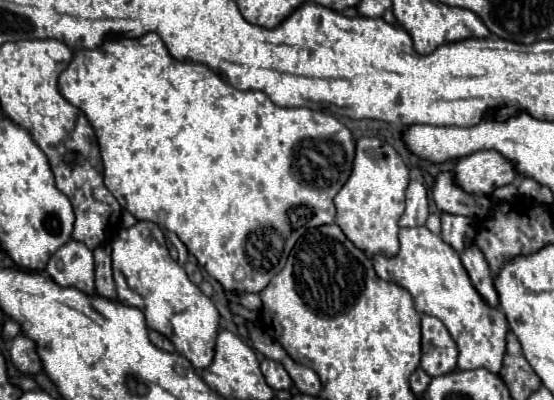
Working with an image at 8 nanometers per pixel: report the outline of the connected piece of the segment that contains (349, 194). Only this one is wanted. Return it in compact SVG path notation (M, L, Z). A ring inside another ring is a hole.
M357 139L355 161L347 183L335 195L335 223L343 233L367 255L393 257L399 251L399 217L405 211L405 189L409 185L409 169L399 153L381 139Z

